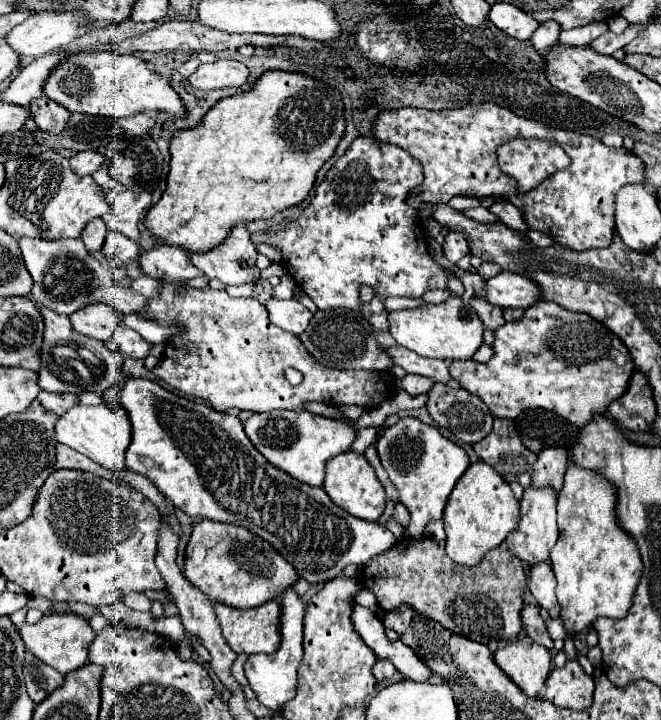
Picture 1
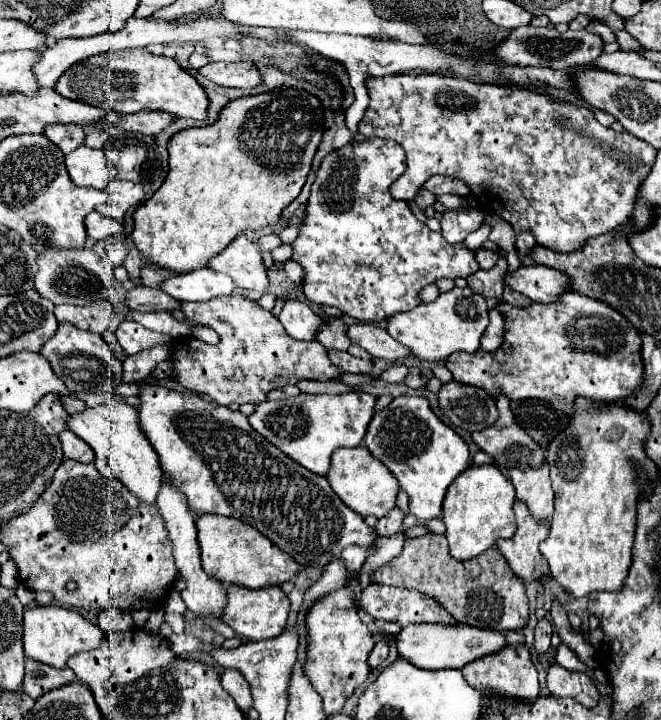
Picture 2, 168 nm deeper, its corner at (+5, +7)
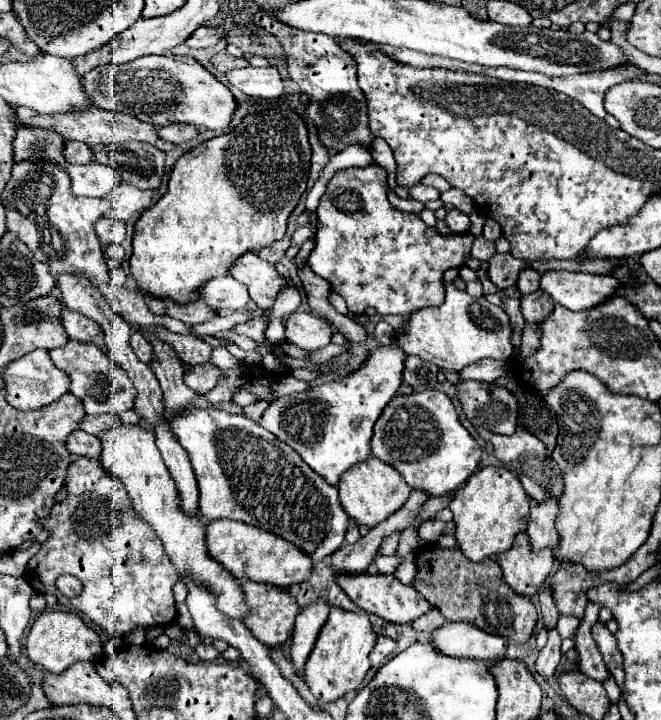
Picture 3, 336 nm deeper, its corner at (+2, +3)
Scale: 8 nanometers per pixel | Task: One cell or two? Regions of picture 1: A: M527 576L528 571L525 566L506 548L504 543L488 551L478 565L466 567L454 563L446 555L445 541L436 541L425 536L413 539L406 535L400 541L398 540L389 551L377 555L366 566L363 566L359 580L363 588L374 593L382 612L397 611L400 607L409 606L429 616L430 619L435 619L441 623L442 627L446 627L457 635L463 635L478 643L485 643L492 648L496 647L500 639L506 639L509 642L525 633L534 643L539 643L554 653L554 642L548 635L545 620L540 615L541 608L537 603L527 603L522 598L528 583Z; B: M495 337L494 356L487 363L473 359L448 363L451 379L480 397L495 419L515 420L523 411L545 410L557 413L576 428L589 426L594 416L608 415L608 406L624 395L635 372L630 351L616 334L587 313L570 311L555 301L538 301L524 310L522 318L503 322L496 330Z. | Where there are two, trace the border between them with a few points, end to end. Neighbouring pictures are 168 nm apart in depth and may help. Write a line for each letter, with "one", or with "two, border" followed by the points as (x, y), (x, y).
A: two, border (525, 602), (520, 611), (520, 620), (524, 632)
B: one

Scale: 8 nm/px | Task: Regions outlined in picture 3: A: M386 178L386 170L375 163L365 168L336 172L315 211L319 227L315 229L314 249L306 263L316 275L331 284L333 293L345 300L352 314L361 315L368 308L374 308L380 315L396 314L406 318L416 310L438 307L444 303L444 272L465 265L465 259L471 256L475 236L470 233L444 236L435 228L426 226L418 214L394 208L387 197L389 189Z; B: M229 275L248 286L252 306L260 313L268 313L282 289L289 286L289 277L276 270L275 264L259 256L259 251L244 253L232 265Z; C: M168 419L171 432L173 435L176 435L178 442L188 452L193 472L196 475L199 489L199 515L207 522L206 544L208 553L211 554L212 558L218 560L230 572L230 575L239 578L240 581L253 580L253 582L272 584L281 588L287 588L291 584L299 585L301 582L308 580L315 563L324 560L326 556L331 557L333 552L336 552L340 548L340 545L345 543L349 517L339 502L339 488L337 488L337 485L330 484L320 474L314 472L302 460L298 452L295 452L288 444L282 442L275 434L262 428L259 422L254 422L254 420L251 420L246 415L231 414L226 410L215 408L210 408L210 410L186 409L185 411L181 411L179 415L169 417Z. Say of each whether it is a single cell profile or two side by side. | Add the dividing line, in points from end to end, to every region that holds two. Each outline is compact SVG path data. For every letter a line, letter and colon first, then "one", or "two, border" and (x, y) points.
A: one
B: one
C: two, border (207, 522), (219, 518), (229, 518), (256, 525), (286, 539), (298, 547), (314, 563)

